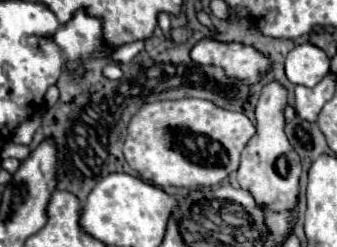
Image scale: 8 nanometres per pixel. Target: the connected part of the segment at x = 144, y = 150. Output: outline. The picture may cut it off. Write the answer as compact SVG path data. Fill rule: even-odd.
M209 100L149 102L137 110L127 126L123 156L153 186L213 186L237 170L241 152L253 134L255 126L245 114L223 110Z

